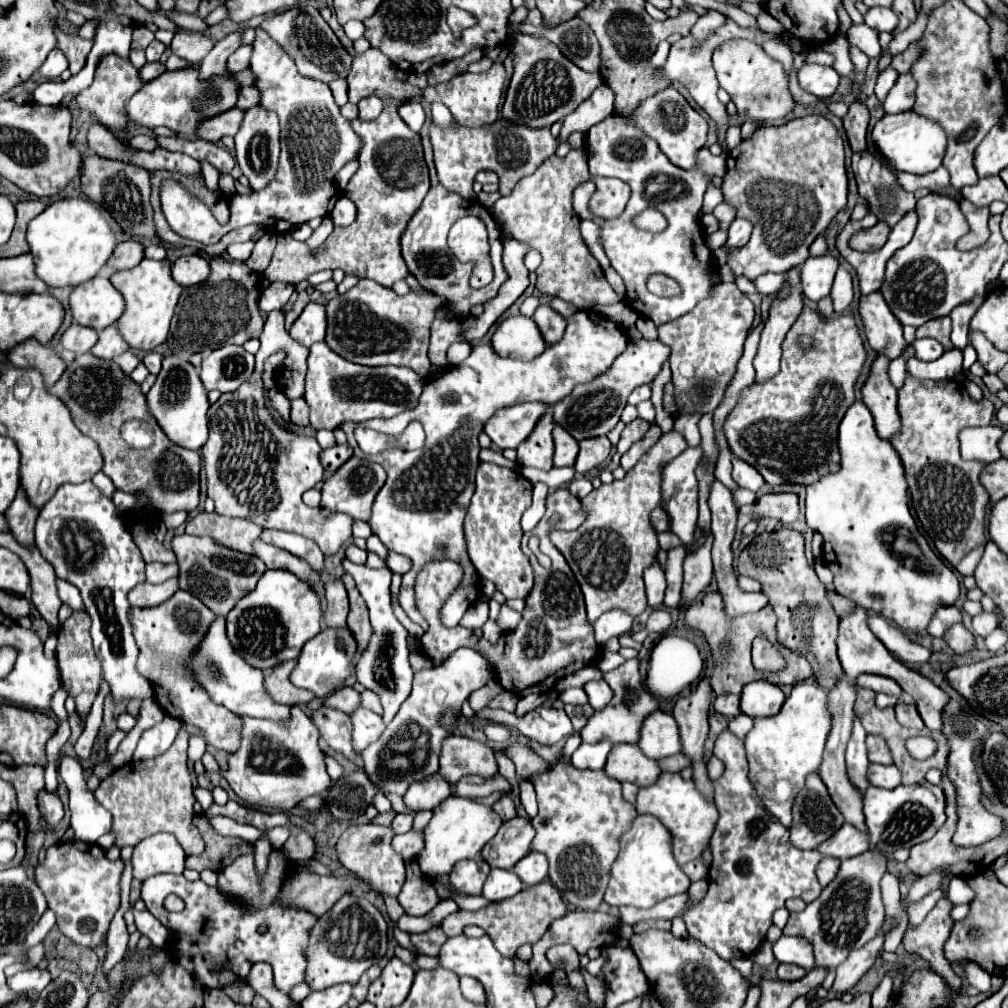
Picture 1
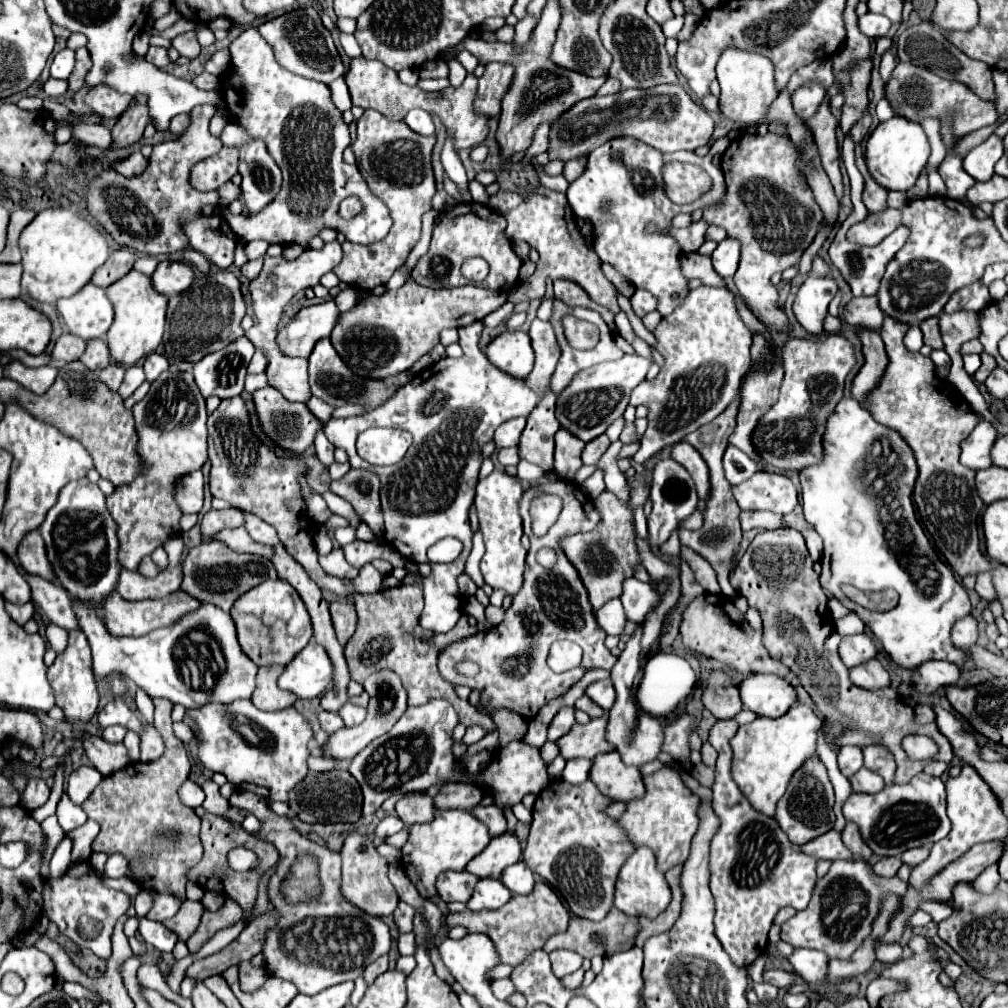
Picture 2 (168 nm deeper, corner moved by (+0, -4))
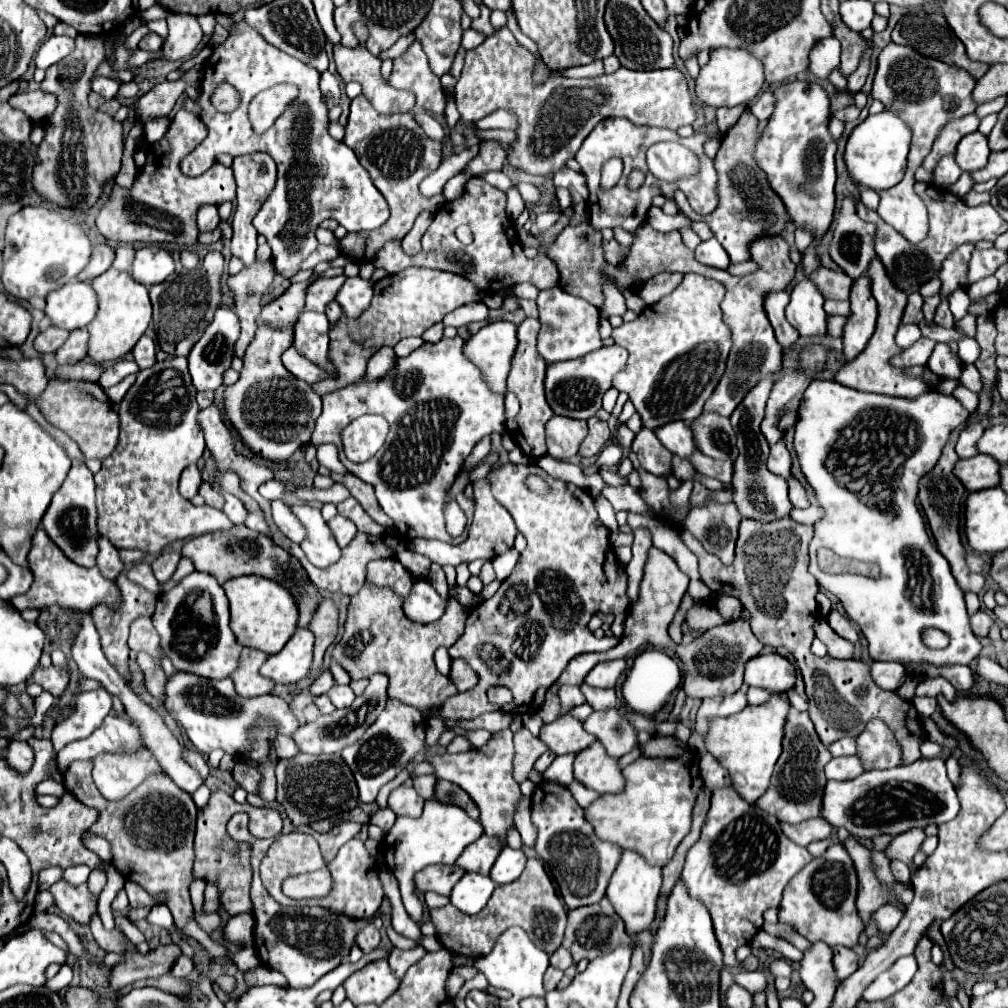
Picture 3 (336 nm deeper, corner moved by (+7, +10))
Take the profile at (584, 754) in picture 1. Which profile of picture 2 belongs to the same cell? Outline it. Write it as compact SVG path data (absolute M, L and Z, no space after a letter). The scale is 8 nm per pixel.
M586 758L568 760L566 768L564 768L564 774L562 774L562 780L570 782L570 784L582 784L582 782L588 780L590 766L592 766L592 762L586 760Z

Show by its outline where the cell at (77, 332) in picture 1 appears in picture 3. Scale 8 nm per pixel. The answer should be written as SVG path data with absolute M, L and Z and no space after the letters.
M49 326L45 332L41 332L41 334L35 338L35 350L41 352L41 354L57 352L67 338L69 338L69 332L67 332L67 330L57 328L57 326Z

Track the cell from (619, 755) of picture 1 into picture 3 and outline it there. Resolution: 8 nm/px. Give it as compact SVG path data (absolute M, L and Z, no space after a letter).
M599 740L585 748L583 752L579 752L573 766L575 778L599 794L607 792L615 794L625 788L625 778L619 768L619 760L611 758L605 752L603 744L599 744Z

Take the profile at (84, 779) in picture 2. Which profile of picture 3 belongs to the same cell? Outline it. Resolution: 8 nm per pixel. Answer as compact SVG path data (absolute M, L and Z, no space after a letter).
M107 716L91 736L71 742L59 752L59 772L65 774L75 760L91 760L101 752L135 752L135 748L141 748L135 728L119 716Z

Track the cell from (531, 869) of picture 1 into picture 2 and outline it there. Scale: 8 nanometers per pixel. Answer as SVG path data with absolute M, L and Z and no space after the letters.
M522 860L514 866L508 866L500 880L512 894L530 894L534 888L534 872Z

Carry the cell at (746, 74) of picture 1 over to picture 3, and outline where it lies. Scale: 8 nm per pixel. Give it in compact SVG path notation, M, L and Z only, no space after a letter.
M717 48L717 50L711 50L709 64L701 68L699 78L695 82L697 98L703 104L715 106L715 108L721 108L721 106L733 108L733 106L739 106L739 104L747 104L763 88L763 82L765 82L763 72L765 72L763 64L749 50L743 50L743 48Z

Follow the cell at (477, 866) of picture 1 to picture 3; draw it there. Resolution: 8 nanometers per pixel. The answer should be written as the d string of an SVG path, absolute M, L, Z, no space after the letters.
M435 864L435 866L427 866L419 872L419 876L415 876L415 884L419 892L437 892L437 894L451 894L453 886L461 880L461 876L465 874L463 868L459 866L443 866L443 864Z

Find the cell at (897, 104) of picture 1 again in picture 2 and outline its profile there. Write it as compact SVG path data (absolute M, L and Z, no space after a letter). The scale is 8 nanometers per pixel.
M912 62L896 64L894 72L890 74L890 80L884 86L884 98L892 104L892 108L896 110L898 116L904 116L906 120L914 120L914 122L918 120L916 116L920 112L926 112L926 118L936 118L942 122L942 114L948 114L950 110L954 110L954 134L958 134L958 138L962 138L978 128L992 126L998 120L996 108L992 102L978 98L962 82L938 78L924 66L916 66Z

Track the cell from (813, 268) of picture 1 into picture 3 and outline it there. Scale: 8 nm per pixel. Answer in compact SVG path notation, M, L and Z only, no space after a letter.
M807 278L793 286L787 306L787 320L801 336L823 336L827 332L827 314L819 288Z

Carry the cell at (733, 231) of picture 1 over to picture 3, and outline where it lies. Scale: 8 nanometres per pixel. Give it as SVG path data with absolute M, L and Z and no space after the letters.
M715 238L701 242L695 248L695 258L701 264L707 264L707 266L713 266L713 268L721 268L721 270L729 268L729 256L727 256L725 248L719 244L719 240L715 240Z

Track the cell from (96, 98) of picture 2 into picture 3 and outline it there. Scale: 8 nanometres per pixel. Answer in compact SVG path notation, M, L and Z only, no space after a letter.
M95 76L93 78L93 92L101 94L105 100L111 100L117 96L119 92L119 80L113 80L113 78L105 78L105 76Z

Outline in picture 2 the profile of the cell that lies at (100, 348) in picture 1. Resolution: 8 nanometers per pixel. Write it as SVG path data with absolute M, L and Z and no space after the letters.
M90 340L86 346L86 352L82 354L80 362L88 368L88 370L102 370L110 364L110 352L108 352L108 344L106 340Z

